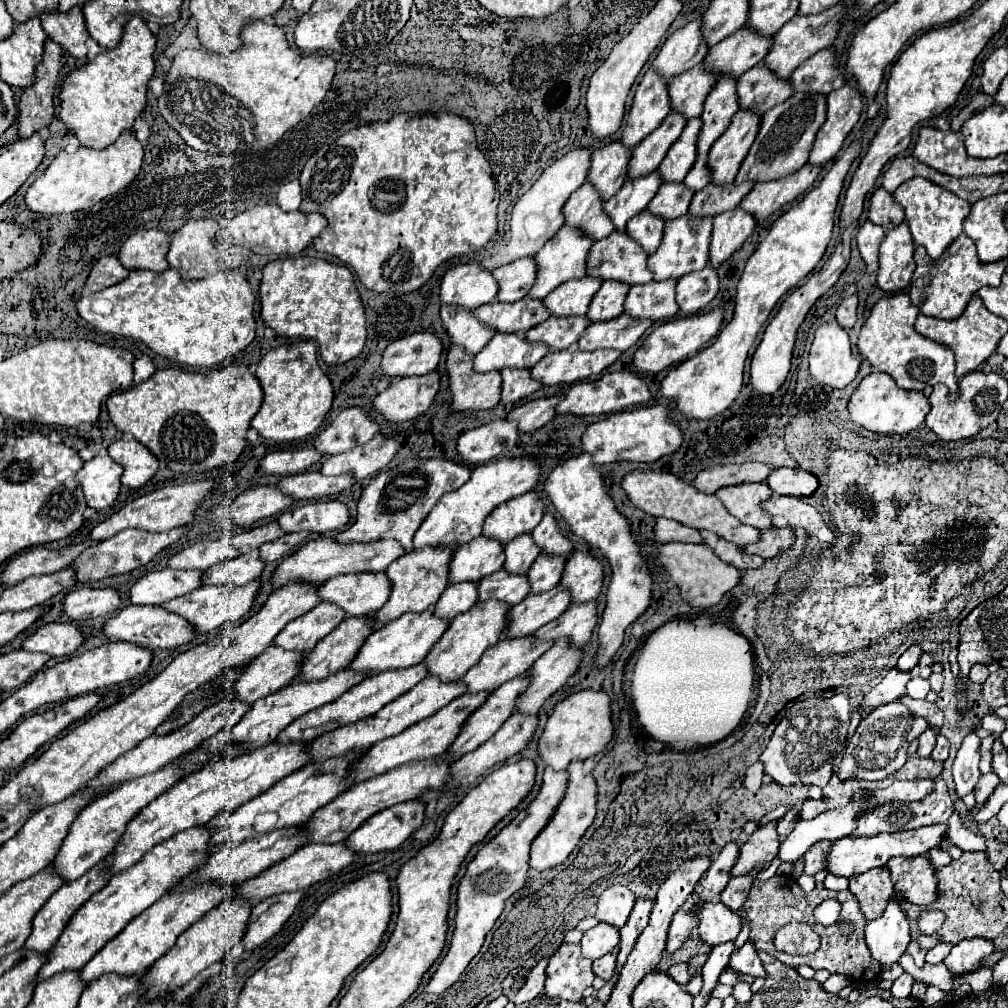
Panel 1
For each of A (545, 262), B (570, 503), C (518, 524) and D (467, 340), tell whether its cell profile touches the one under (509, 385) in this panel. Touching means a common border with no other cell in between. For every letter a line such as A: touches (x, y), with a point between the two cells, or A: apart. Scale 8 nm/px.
A: apart
B: apart
C: apart
D: apart

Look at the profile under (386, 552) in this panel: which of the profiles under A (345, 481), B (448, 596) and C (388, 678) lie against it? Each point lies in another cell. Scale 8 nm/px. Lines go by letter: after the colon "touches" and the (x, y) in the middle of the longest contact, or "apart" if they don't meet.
A: apart
B: apart
C: apart

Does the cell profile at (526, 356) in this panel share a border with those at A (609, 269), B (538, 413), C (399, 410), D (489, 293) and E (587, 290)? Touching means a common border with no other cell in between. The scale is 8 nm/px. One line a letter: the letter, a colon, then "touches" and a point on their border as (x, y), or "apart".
A: apart
B: apart
C: apart
D: apart
E: apart

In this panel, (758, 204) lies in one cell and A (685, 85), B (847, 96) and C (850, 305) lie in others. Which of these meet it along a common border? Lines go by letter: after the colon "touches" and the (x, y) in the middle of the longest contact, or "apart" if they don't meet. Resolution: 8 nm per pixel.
A: apart
B: touches (815, 165)
C: apart

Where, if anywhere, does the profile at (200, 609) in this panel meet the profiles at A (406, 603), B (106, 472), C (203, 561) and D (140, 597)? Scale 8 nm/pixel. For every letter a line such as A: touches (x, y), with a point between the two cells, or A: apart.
A: apart
B: apart
C: apart
D: touches (182, 595)

